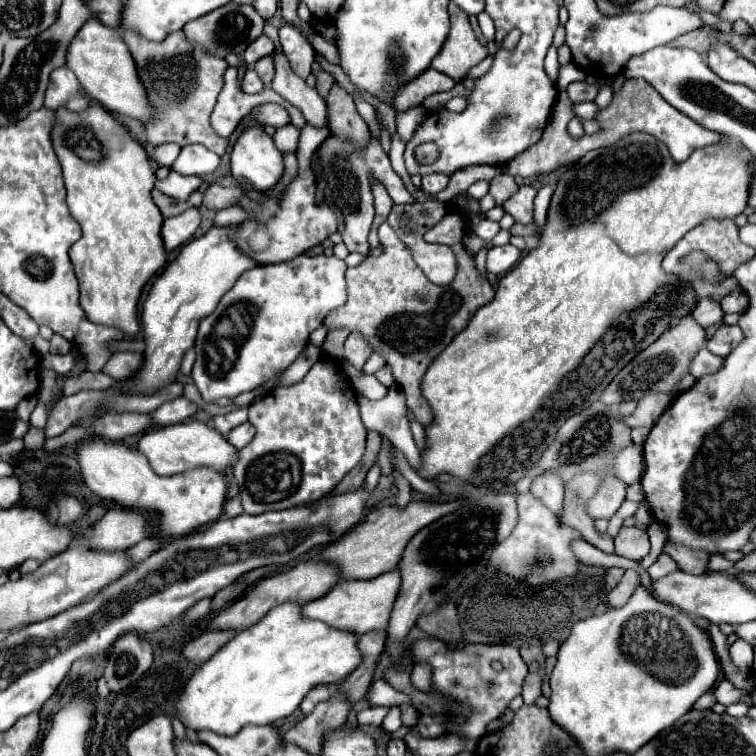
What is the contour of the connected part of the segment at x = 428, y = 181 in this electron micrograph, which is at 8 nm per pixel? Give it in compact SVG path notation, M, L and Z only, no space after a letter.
M432 173L432 175L426 175L422 177L422 189L426 193L440 193L446 185L448 185L448 175L444 173Z

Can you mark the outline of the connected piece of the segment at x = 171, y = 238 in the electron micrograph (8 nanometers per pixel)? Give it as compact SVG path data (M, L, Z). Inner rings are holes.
M186 209L182 215L164 219L162 225L162 241L166 251L178 249L182 243L186 243L194 231L200 225L200 211L198 209Z

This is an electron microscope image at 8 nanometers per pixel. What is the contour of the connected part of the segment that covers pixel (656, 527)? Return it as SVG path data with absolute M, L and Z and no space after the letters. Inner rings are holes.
M659 522L652 523L647 529L647 534L651 544L650 553L640 561L640 565L645 569L657 560L667 539L666 528Z

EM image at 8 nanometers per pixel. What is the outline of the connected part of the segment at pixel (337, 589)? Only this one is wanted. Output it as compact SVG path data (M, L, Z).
M388 571L372 581L344 581L334 585L326 595L320 599L314 599L302 607L304 619L318 619L322 623L328 623L328 627L336 627L342 631L352 631L356 635L368 633L372 629L386 629L394 599L400 589L400 573Z

